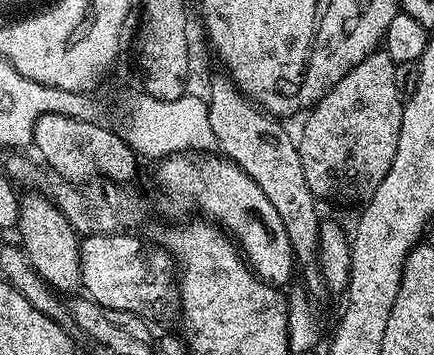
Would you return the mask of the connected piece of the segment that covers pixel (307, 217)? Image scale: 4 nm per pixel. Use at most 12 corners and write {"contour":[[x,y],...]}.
{"contour":[[226,73],[206,104],[218,149],[269,196],[311,294],[321,217],[299,147]]}

